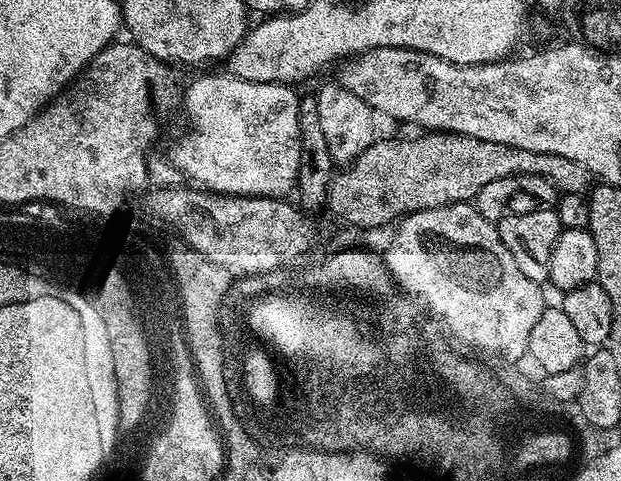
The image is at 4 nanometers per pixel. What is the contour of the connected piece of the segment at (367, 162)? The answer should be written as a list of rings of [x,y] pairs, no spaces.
[[[430,130],[418,135],[422,136],[415,140],[375,139],[364,154],[355,156],[348,166],[335,171],[328,186],[326,208],[351,220],[349,223],[359,229],[382,228],[412,212],[473,201],[474,196],[480,194],[488,182],[496,182],[496,178],[540,176],[552,182],[559,193],[582,195],[592,184],[592,174],[586,167],[559,155],[520,150],[455,132]]]

